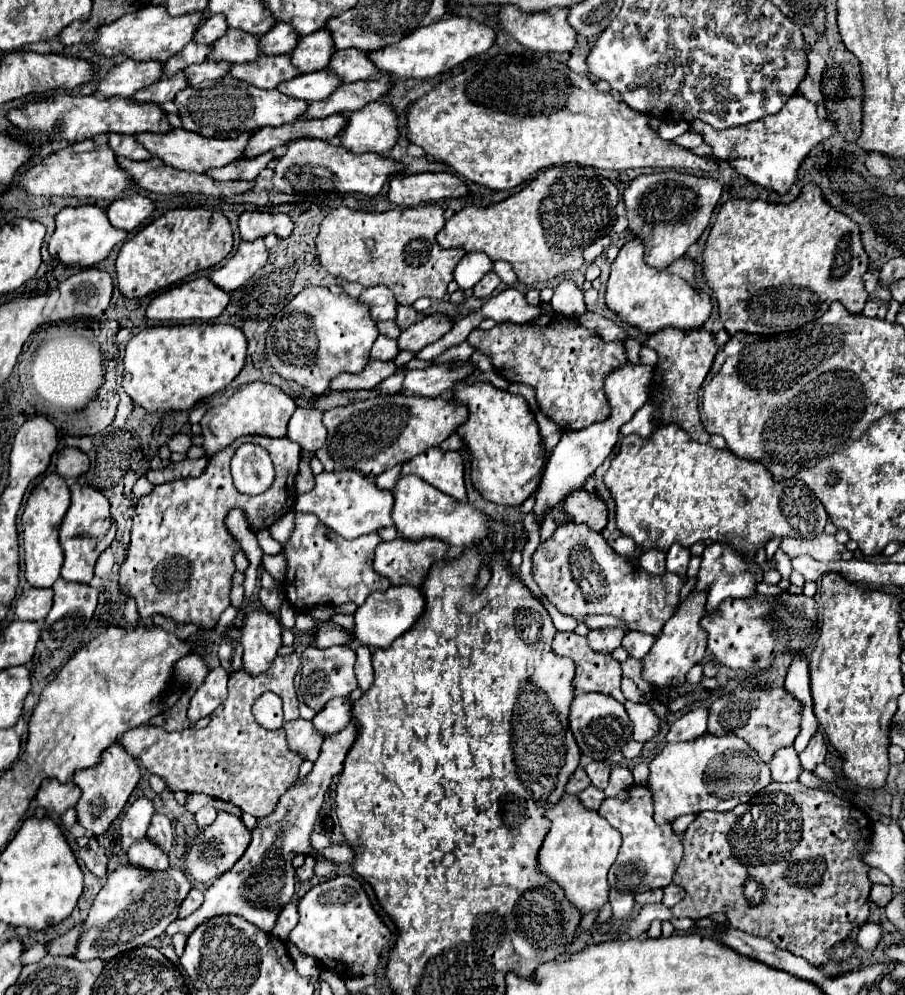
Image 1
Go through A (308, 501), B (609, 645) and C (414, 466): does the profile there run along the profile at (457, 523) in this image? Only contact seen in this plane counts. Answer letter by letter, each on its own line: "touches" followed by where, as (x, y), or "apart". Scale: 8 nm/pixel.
A: touches (392, 508)
B: apart
C: touches (434, 487)

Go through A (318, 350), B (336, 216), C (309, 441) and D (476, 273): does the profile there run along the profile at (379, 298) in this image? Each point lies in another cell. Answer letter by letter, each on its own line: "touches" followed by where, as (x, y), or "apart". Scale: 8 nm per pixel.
A: touches (368, 309)
B: touches (387, 288)
C: apart
D: apart

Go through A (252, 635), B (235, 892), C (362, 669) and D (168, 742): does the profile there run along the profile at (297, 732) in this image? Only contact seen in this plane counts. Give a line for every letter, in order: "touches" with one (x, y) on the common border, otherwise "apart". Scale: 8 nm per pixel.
A: apart
B: touches (319, 751)
C: apart
D: touches (288, 746)

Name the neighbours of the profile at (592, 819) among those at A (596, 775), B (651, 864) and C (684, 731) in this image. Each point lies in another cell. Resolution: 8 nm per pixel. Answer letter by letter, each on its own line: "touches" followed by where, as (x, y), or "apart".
A: apart
B: touches (617, 853)
C: apart

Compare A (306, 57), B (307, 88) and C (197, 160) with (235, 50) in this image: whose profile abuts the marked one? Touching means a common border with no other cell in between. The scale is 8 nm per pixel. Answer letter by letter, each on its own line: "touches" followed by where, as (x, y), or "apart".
A: apart
B: apart
C: apart

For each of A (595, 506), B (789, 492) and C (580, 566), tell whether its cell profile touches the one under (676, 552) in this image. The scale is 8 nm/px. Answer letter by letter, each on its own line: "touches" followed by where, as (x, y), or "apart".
A: apart
B: touches (679, 544)
C: touches (675, 573)

